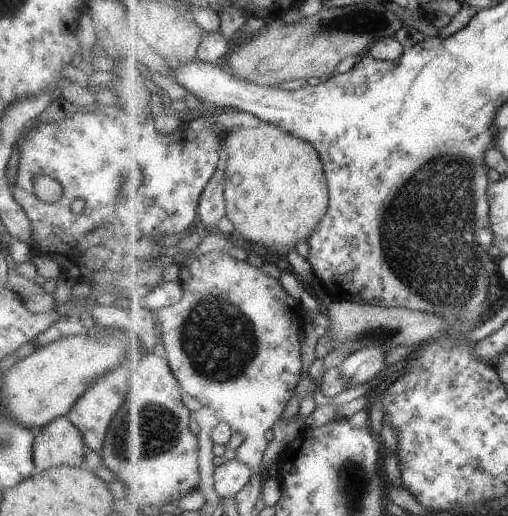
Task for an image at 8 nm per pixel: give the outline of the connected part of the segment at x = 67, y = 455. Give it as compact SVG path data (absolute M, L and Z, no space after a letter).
M65 416L39 427L31 446L34 472L50 467L83 466L84 441L80 431Z

